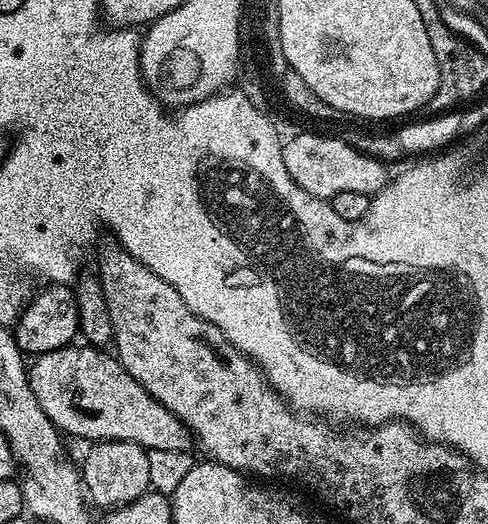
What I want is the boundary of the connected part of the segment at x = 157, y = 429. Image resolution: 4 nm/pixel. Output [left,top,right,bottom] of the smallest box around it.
[27,345,194,451]

